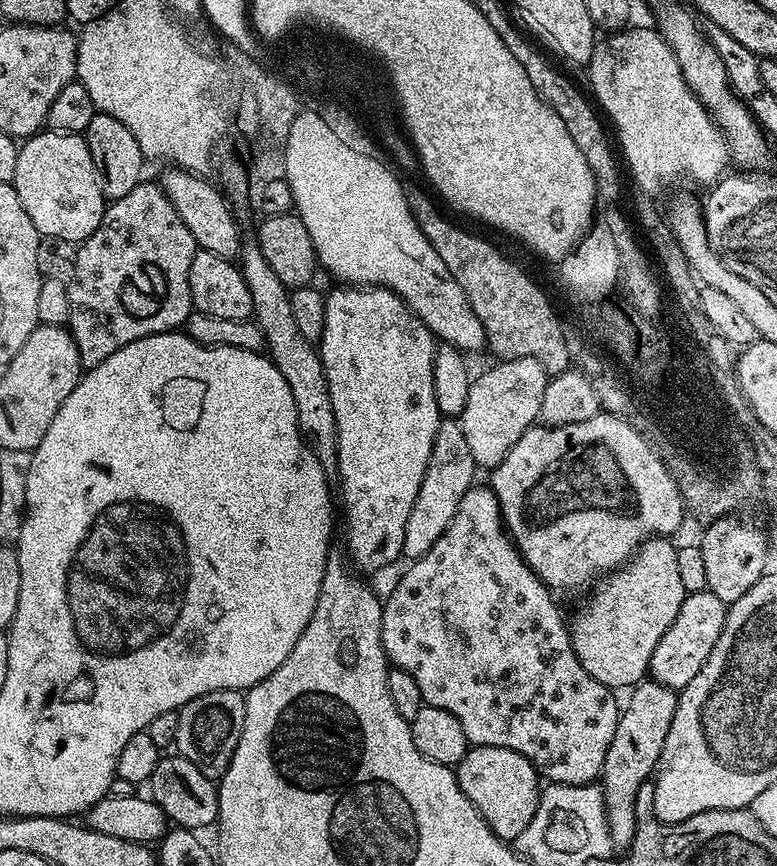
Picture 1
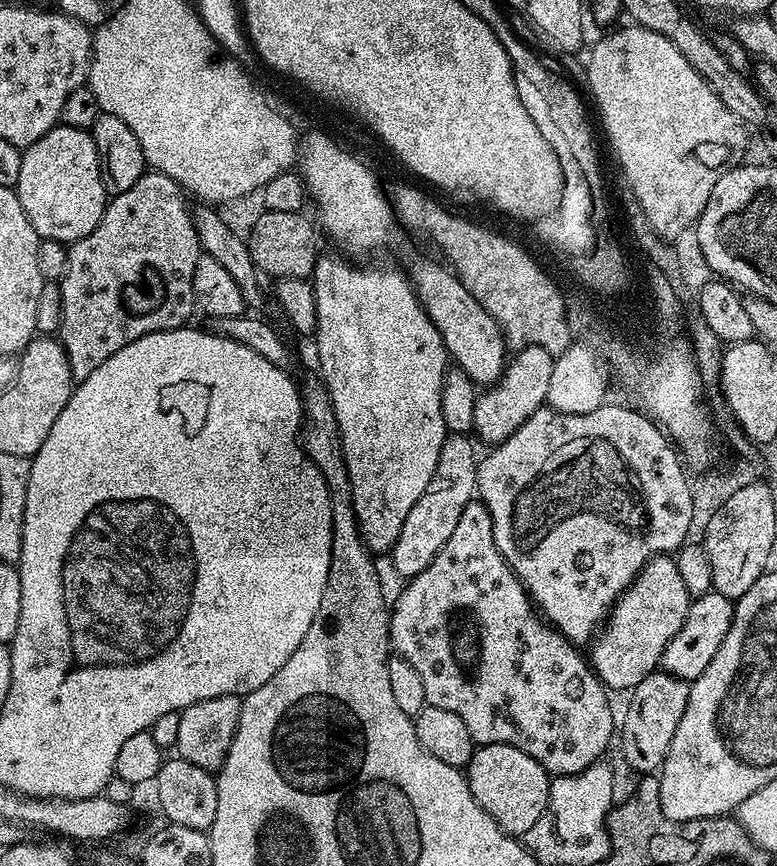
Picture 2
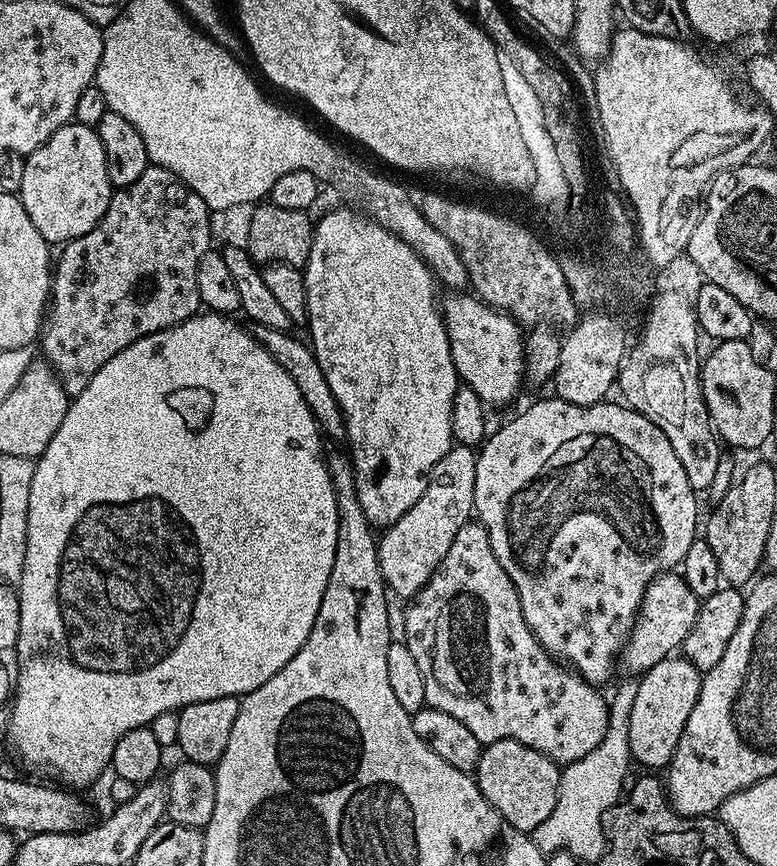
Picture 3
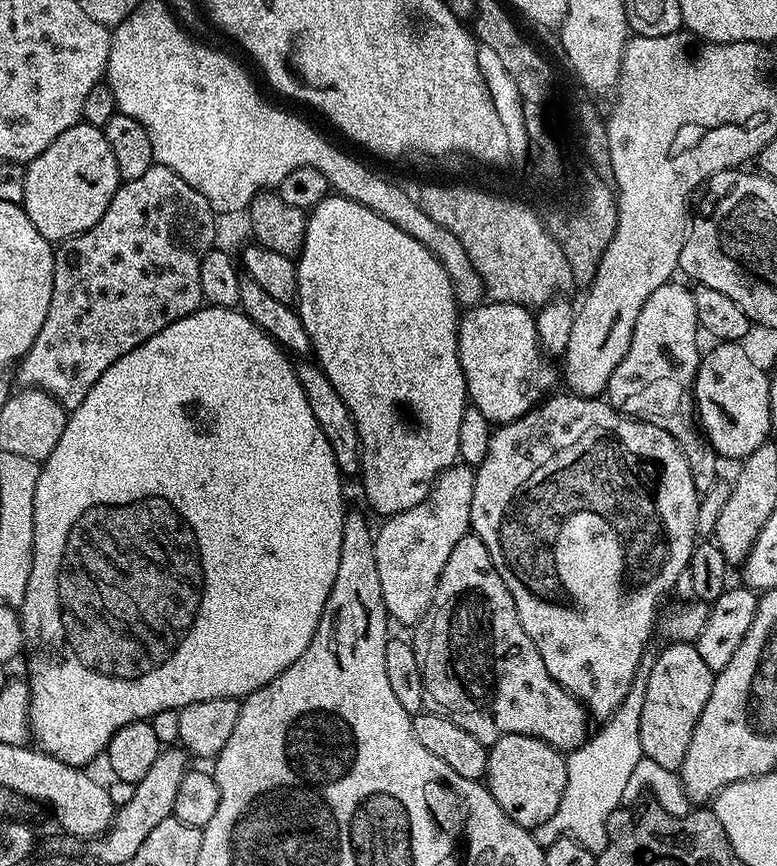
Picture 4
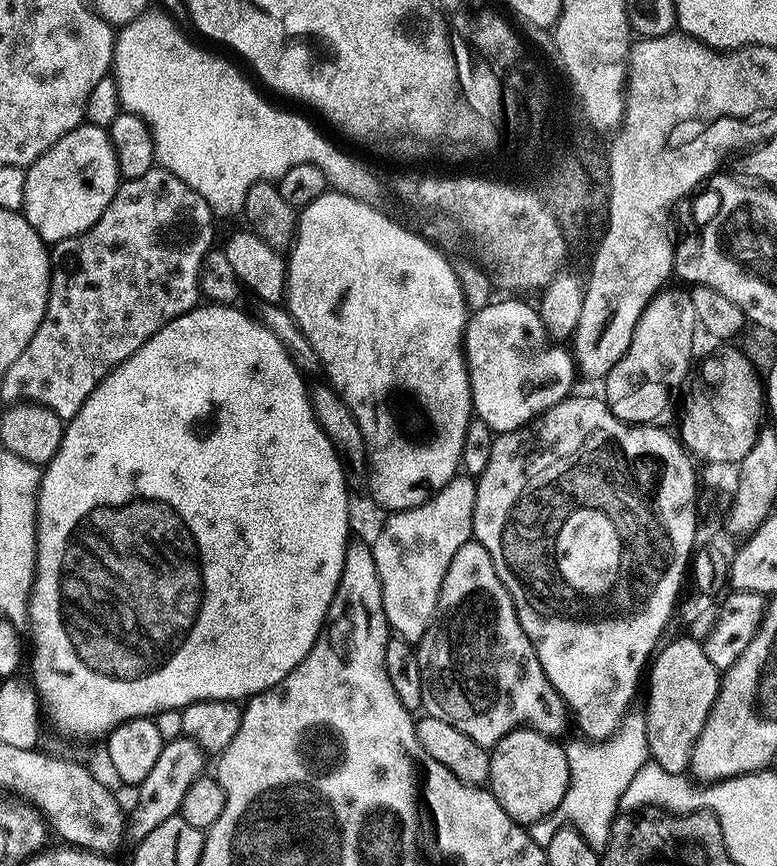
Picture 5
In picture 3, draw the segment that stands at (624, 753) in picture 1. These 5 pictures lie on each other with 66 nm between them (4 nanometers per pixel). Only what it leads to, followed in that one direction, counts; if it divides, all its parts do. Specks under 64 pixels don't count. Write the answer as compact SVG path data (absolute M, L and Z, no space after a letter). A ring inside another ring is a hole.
M673 654L658 662L658 666L639 677L638 694L630 711L629 746L626 752L644 767L641 769L667 769L674 758L678 738L682 738L682 730L686 730L686 718L690 718L690 710L694 710L694 702L698 702L701 679L702 673L680 654Z

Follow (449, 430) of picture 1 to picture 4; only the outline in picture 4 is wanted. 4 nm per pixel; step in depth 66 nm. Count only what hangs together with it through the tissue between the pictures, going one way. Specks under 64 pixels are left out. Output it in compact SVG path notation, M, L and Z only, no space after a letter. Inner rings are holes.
M463 462L452 464L437 479L428 496L418 506L396 512L374 532L374 558L378 562L378 582L382 582L382 598L389 617L400 624L415 626L432 605L438 578L450 558L454 546L472 527L470 502L474 498L476 473Z

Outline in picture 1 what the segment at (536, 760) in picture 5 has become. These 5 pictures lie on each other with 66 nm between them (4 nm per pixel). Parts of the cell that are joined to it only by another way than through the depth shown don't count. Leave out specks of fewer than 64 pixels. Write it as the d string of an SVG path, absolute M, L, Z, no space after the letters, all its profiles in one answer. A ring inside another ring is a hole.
M472 746L462 758L462 762L455 765L454 771L458 786L482 814L490 830L494 830L496 837L505 842L519 841L522 830L530 826L530 818L534 818L536 808L540 804L542 777L536 767L525 756L514 750L506 750L498 746Z

